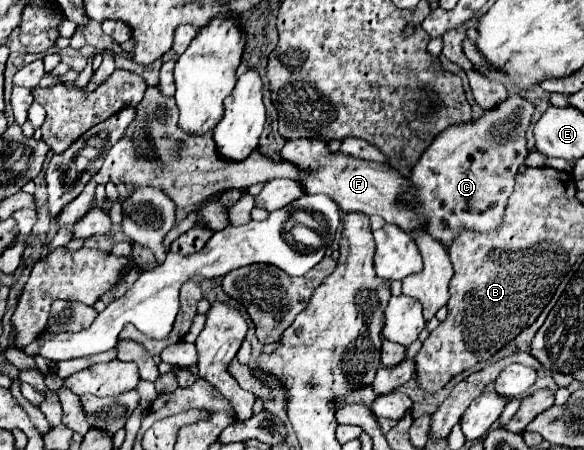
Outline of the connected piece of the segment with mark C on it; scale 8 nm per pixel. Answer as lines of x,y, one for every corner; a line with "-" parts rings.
513,96
479,120
447,128
433,140
411,174
415,208
425,216
429,236
447,246
463,228
491,232
503,222
517,168
529,154
525,132
533,110
531,102

